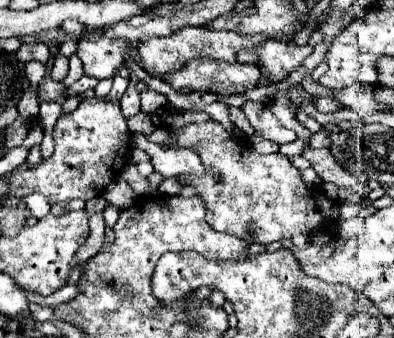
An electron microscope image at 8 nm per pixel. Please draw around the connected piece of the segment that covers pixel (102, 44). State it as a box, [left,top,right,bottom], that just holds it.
[78,40,128,80]

